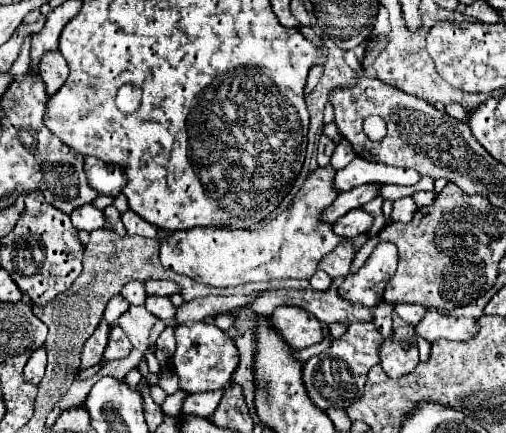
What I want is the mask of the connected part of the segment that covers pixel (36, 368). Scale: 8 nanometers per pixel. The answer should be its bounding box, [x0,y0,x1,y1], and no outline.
[23,347,47,385]

